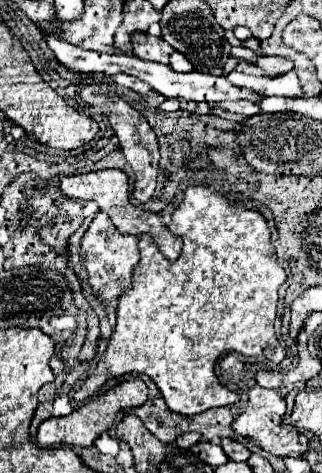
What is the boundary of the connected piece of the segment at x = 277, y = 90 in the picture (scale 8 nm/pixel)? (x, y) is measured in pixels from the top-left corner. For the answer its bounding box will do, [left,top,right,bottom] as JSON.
[226,70,301,96]

